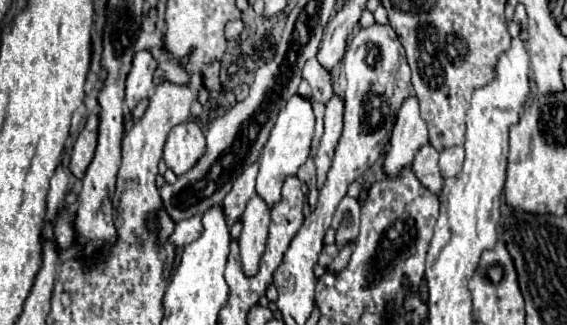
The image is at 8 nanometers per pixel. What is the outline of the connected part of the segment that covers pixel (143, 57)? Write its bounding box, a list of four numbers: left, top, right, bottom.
[126,50,158,110]

